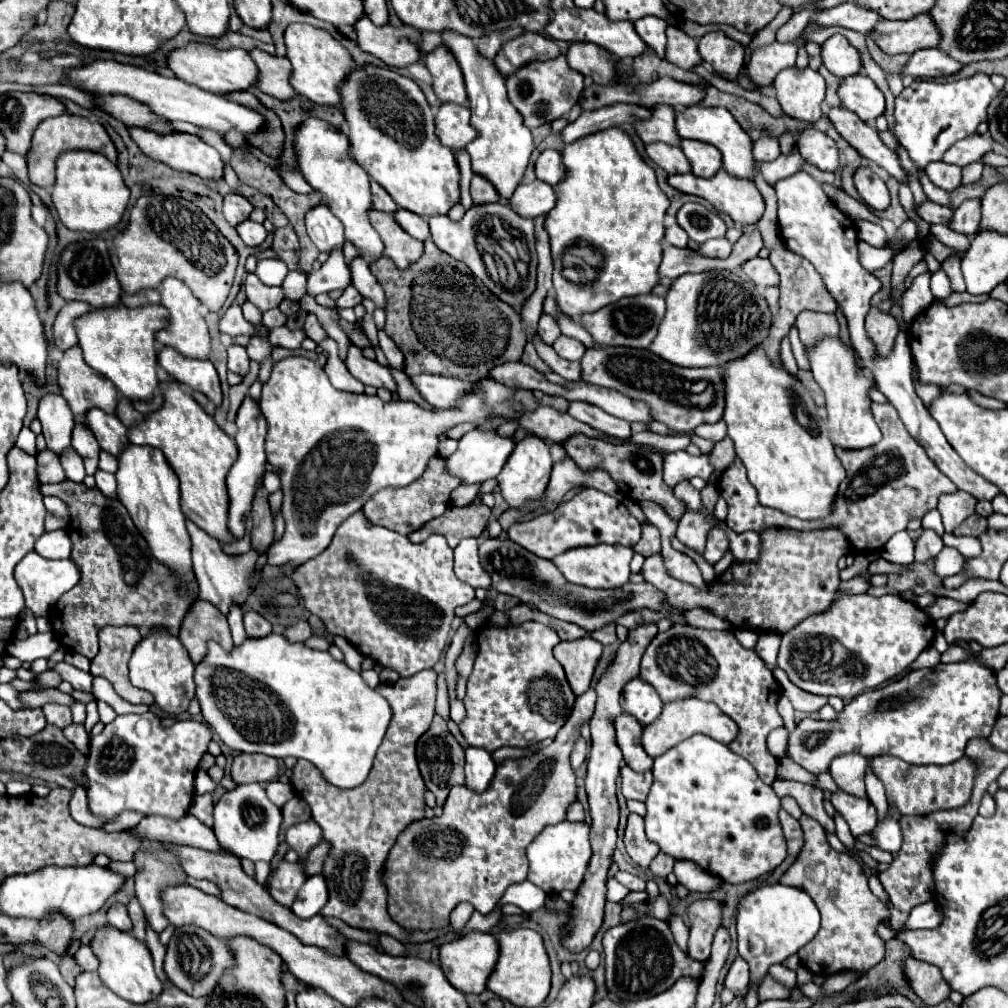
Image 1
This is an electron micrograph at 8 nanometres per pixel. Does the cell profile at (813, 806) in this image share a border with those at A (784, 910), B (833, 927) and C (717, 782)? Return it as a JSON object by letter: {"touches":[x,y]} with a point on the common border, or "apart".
{"A":"apart","B":{"touches":[811,817]},"C":{"touches":[775,792]}}

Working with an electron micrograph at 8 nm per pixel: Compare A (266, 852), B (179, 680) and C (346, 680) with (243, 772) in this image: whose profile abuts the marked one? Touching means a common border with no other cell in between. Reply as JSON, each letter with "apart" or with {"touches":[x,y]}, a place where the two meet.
{"A":{"touches":[248,783]},"B":"apart","C":{"touches":[259,753]}}

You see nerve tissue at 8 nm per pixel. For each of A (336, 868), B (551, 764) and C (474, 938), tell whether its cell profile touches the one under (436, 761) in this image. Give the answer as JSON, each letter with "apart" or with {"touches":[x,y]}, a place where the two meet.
{"A":{"touches":[416,754]},"B":{"touches":[449,791]},"C":"apart"}

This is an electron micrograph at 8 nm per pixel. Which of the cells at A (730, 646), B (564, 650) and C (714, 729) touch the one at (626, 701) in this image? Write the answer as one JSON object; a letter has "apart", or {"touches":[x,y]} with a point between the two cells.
{"A":{"touches":[653,687]},"B":"apart","C":{"touches":[656,717]}}

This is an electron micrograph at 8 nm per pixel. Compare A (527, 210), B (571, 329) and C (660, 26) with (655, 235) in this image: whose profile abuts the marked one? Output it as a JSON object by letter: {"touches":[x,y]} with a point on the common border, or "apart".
{"A":{"touches":[556,199]},"B":{"touches":[568,316]},"C":"apart"}

